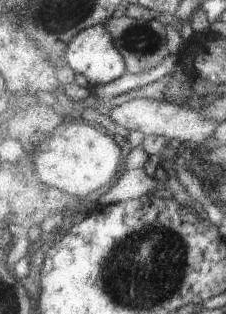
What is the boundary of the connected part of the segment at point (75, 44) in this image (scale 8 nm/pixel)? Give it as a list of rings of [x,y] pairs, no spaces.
[[[105,24],[92,26],[76,36],[68,46],[66,57],[78,79],[93,86],[107,85],[128,71],[124,55],[117,49],[113,35]]]

